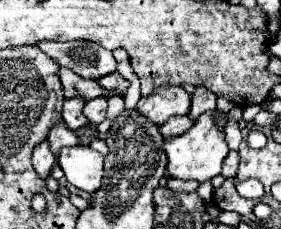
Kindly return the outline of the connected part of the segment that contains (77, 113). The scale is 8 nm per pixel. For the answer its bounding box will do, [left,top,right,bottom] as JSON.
[63,96,89,130]

